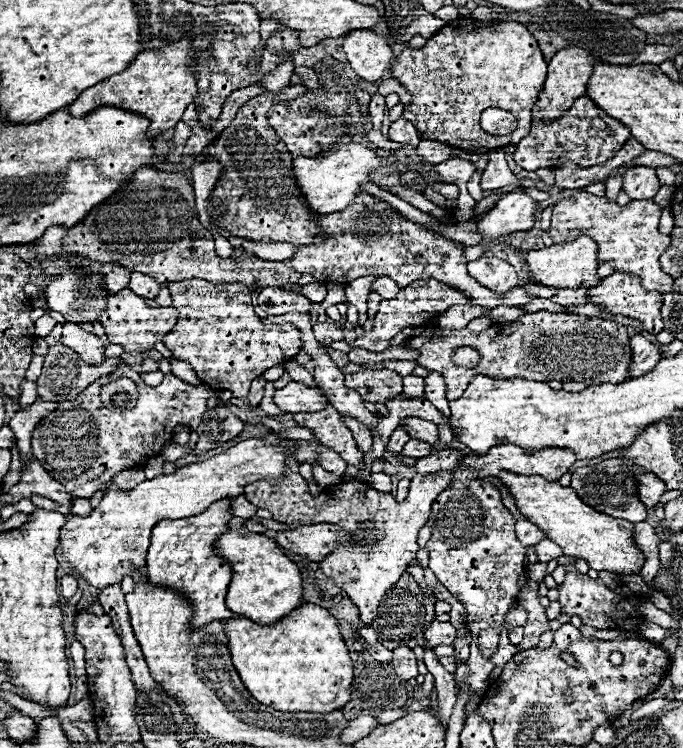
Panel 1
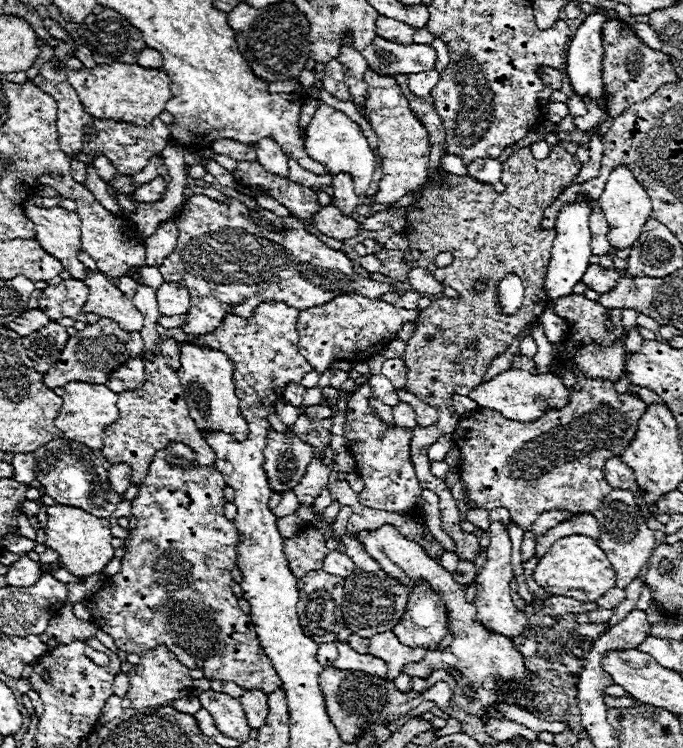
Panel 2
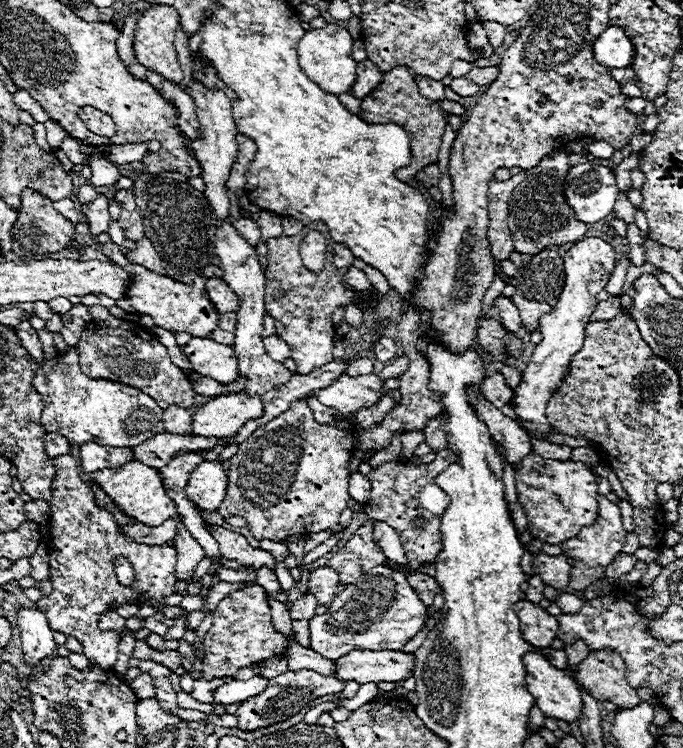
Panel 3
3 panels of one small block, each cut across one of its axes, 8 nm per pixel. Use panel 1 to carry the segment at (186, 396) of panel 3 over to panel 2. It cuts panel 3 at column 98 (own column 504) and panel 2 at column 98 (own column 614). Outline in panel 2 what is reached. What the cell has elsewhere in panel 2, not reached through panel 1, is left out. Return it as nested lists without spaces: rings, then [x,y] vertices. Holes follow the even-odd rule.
[[[102,318],[100,322],[86,326],[84,330],[78,330],[74,336],[68,338],[56,364],[52,364],[52,368],[46,374],[42,374],[42,382],[44,386],[50,386],[50,388],[58,388],[58,386],[62,388],[72,380],[90,382],[90,384],[106,384],[112,370],[116,370],[128,358],[142,356],[142,352],[144,352],[144,340],[140,334],[130,334],[122,330],[116,322]]]

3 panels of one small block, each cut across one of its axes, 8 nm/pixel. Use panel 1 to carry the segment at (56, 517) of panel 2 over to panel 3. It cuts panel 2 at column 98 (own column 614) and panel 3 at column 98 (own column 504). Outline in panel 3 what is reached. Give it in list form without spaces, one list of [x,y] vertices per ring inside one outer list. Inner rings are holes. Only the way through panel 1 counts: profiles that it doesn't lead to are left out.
[[[130,462],[130,466],[124,466],[124,468],[120,466],[120,468],[114,468],[114,470],[92,472],[90,480],[96,482],[126,516],[134,518],[140,524],[160,526],[162,522],[166,522],[168,518],[172,518],[176,514],[176,504],[166,494],[158,470],[150,468],[142,462]]]

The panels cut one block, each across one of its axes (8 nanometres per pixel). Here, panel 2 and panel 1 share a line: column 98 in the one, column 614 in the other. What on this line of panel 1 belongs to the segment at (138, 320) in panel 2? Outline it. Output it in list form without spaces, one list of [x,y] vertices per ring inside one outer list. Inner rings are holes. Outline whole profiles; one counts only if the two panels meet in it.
[[[614,272],[612,276],[604,278],[598,286],[590,288],[588,296],[590,296],[588,304],[594,304],[604,312],[638,320],[642,324],[644,332],[658,334],[658,332],[664,330],[664,324],[662,324],[662,318],[660,318],[660,296],[662,294],[660,292],[646,292],[642,288],[638,276],[632,276],[632,274],[626,274],[626,272]]]

